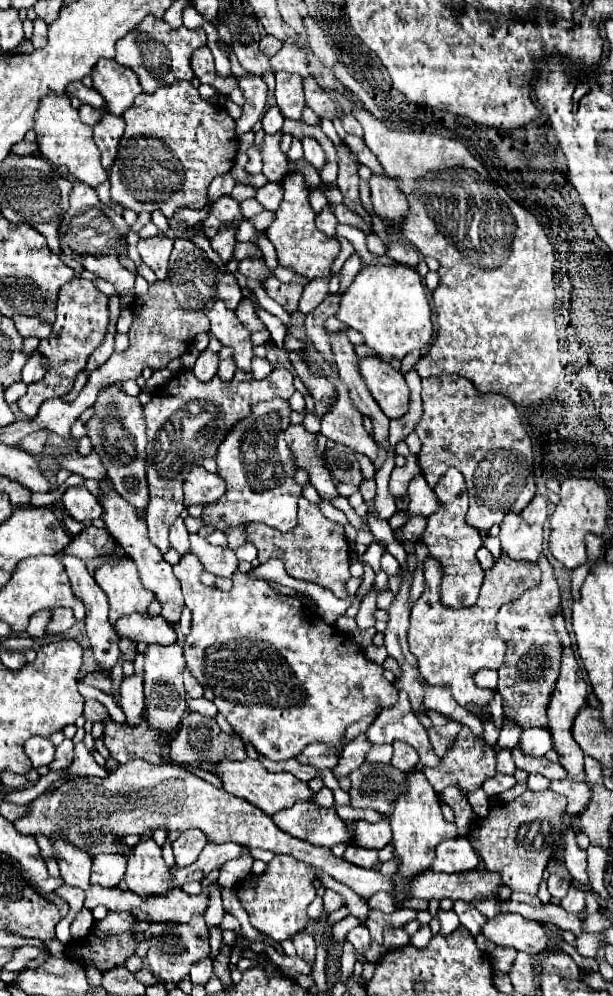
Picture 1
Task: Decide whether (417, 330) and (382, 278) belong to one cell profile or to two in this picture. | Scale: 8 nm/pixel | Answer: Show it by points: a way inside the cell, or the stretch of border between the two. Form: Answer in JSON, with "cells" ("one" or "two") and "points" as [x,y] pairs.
{"cells":"one","points":[[415,318]]}

